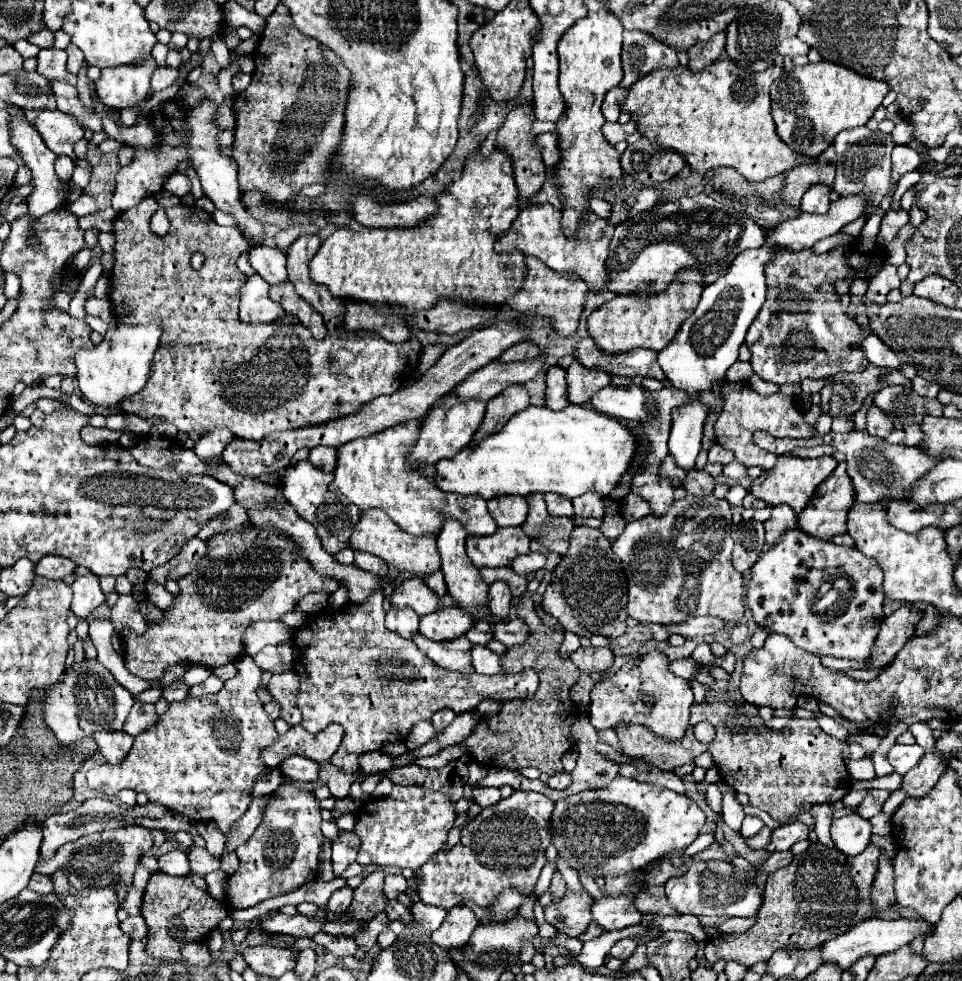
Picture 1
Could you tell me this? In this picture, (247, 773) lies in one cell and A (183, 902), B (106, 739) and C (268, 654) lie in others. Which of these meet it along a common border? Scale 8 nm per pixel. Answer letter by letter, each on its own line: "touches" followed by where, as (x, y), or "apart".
A: apart
B: touches (123, 757)
C: touches (255, 663)

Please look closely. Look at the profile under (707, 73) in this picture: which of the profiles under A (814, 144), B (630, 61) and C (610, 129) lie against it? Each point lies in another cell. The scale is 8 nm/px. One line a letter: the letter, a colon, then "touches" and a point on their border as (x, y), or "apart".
A: touches (774, 123)
B: touches (652, 70)
C: touches (636, 123)

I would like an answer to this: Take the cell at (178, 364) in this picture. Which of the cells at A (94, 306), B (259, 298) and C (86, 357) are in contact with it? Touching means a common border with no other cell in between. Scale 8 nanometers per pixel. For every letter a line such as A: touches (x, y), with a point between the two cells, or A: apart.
A: touches (112, 308)
B: touches (251, 321)
C: touches (154, 350)

